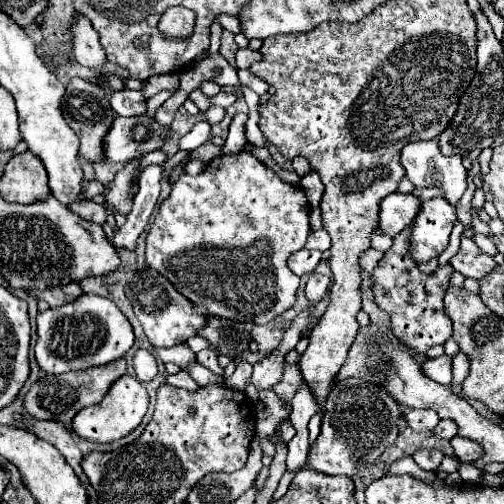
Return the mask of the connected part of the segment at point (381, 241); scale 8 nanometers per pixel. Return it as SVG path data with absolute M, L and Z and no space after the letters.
M377 228L377 231L371 237L371 246L385 253L393 245L393 241L394 238L383 235Z

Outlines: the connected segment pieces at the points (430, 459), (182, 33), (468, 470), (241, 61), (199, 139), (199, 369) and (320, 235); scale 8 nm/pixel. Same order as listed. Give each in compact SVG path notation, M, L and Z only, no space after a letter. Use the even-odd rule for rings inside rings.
M423 449L423 451L417 451L413 455L413 459L415 459L415 463L421 469L435 473L437 467L439 467L439 463L441 463L441 459L443 459L443 453L441 451L435 451L435 449Z
M173 7L173 9L167 9L167 13L159 21L159 29L161 33L171 37L189 37L189 33L193 31L193 23L195 23L193 11L185 7Z
M461 463L459 473L461 473L463 481L471 481L471 483L477 483L477 485L483 481L483 471L479 471L477 467L473 467L469 463Z
M249 47L247 49L239 49L237 55L235 55L235 59L237 59L237 67L245 69L245 67L251 67L251 63L261 61L261 51L253 51Z
M199 121L199 123L181 139L179 147L185 149L185 151L193 151L193 149L197 149L199 145L203 145L203 143L207 143L207 141L213 141L211 127L209 127L207 121Z
M198 362L187 367L185 371L197 382L200 387L210 383L224 385L225 381L222 377L214 374L212 371L202 366Z
M319 229L319 231L309 233L307 243L305 243L307 249L317 249L317 251L327 251L329 245L331 245L331 241L329 241L329 235L325 233L325 229Z

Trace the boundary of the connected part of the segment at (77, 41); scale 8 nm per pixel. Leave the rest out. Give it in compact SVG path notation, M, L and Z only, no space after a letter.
M79 15L79 21L73 27L73 33L75 33L75 39L73 39L75 61L79 61L81 65L87 65L89 69L99 71L105 65L107 57L99 43L97 31L89 25L89 21L85 17Z

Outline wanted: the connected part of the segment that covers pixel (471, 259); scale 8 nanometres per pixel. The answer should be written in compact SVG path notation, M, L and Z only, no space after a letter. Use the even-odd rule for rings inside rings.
M461 239L461 249L459 253L451 259L451 265L455 271L459 271L463 277L471 277L471 279L481 279L487 277L495 271L497 263L491 255L483 253L473 239Z

